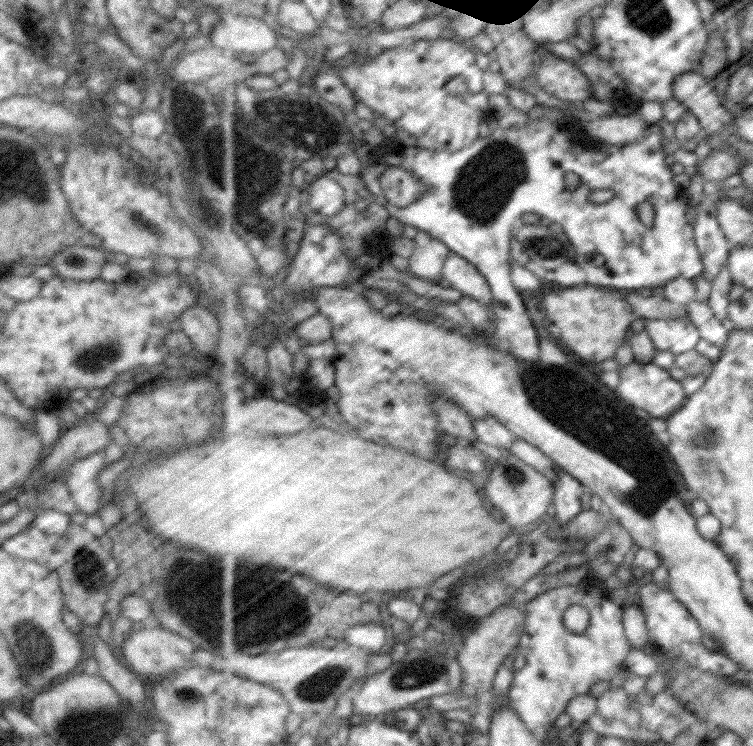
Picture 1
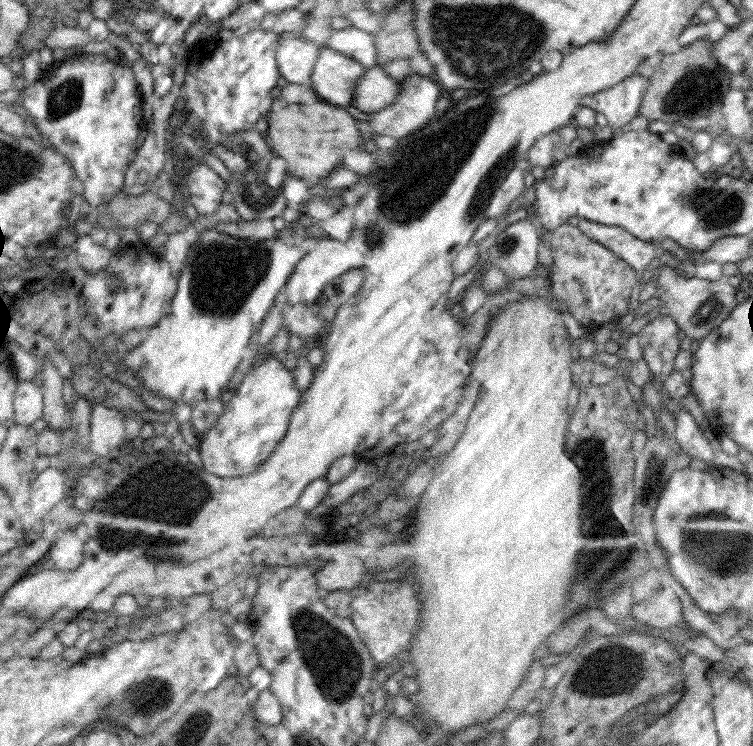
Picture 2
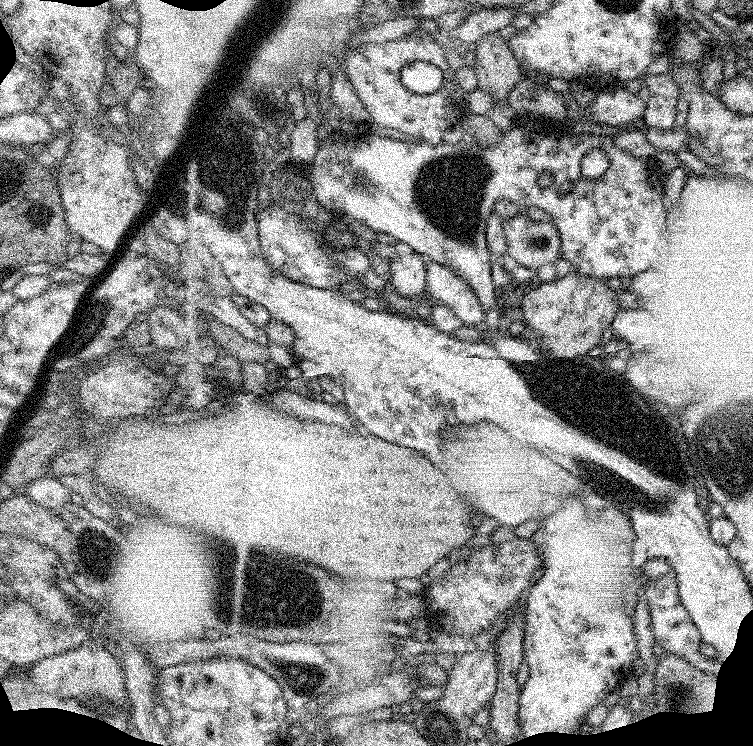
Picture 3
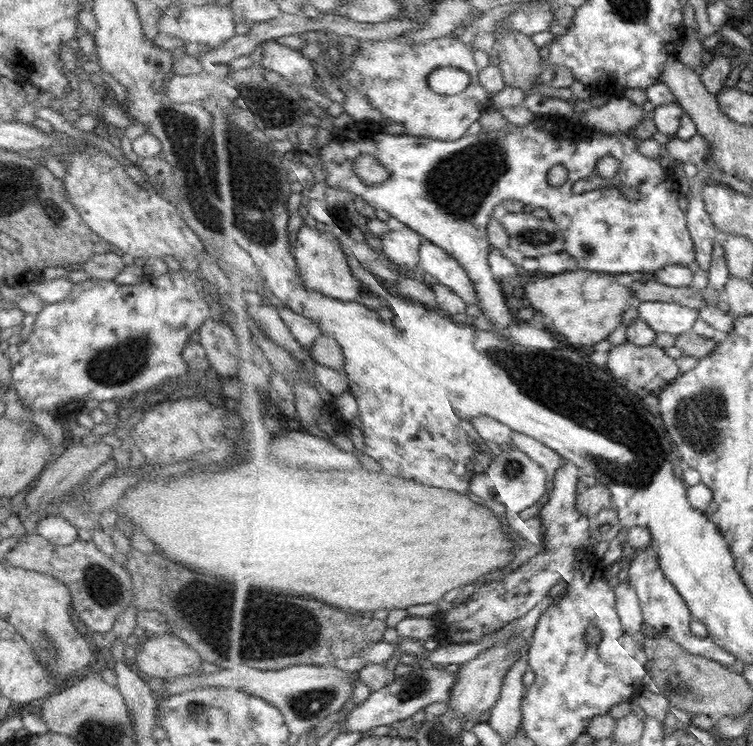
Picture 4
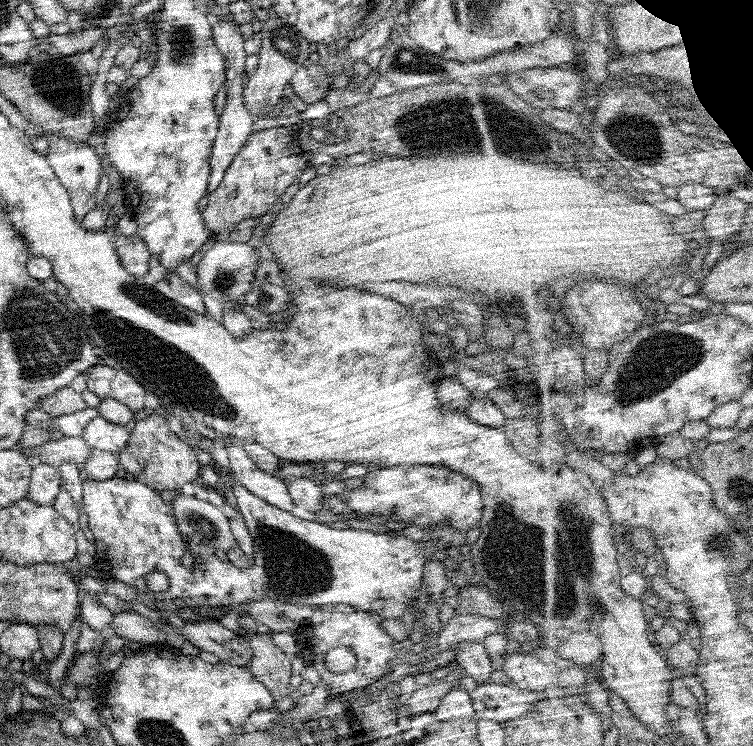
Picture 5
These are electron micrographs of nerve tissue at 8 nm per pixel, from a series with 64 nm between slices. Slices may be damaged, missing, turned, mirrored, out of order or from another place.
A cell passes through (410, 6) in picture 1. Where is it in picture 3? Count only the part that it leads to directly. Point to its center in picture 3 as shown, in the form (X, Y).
(346, 3)

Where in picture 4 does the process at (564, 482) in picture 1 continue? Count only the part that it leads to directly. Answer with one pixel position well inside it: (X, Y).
(576, 680)

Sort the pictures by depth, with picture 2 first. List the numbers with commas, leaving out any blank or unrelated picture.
2, 5, 3, 4, 1

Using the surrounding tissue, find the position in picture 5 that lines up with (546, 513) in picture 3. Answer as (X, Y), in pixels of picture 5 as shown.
(190, 261)

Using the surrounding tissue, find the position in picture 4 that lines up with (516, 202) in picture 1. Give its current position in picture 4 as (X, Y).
(500, 193)

